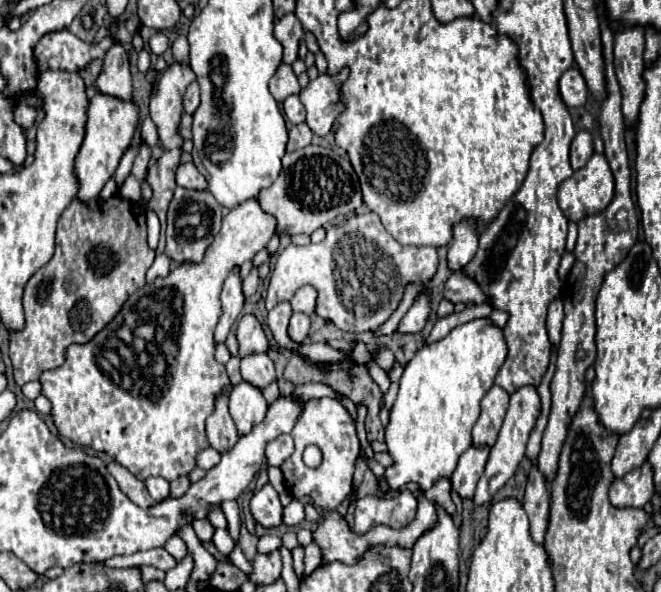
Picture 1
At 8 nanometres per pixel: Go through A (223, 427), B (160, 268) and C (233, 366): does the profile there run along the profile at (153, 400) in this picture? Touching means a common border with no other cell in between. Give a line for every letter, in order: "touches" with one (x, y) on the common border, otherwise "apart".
A: touches (211, 415)
B: touches (158, 278)
C: touches (227, 374)

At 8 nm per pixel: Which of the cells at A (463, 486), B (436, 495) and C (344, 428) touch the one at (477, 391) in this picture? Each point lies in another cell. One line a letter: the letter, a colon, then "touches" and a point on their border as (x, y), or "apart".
A: touches (458, 460)
B: touches (435, 481)
C: apart

